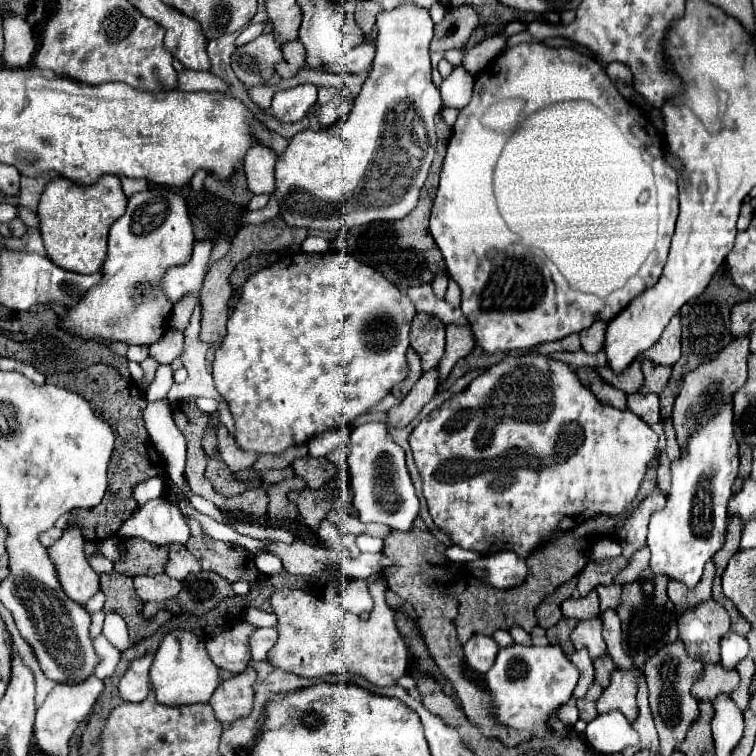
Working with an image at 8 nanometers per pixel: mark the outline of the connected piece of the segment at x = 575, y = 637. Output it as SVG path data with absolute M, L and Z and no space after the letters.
M598 617L580 621L578 627L572 631L572 643L578 643L578 647L586 647L592 659L606 655L606 645L602 639L602 621Z

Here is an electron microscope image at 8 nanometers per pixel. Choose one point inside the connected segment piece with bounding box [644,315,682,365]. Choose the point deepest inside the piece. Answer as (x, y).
(667, 351)

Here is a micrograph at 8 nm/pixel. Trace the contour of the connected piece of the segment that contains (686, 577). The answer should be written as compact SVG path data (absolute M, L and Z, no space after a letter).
M726 405L712 421L696 427L686 451L672 463L672 489L666 507L650 517L648 547L652 551L650 569L654 573L680 581L688 589L698 585L706 561L724 545L728 501L736 471L738 443L732 431L732 405Z

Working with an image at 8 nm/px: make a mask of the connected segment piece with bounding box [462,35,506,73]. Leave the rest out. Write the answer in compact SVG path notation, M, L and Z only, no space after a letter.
M496 35L496 37L488 37L486 41L482 41L480 45L466 49L464 57L462 57L462 67L470 73L482 71L496 55L498 51L506 45L506 37L504 35Z

